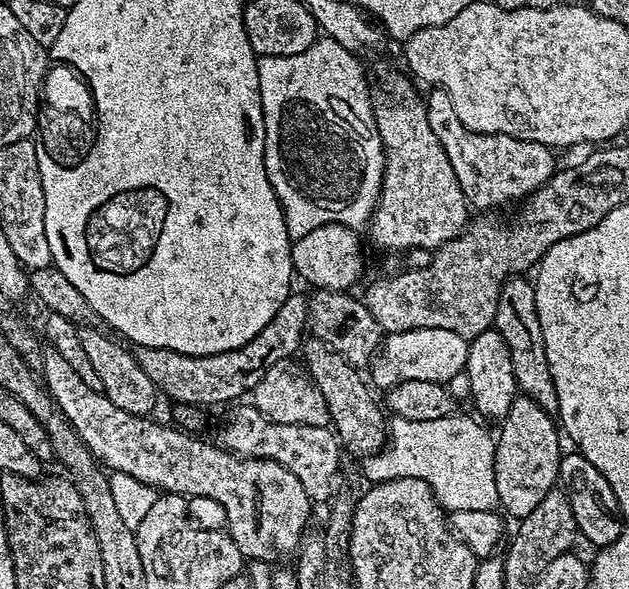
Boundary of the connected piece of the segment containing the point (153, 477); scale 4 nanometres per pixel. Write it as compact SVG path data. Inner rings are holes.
M50 344L43 347L42 368L42 381L48 389L48 395L56 401L74 432L78 432L82 444L86 444L101 467L134 476L135 480L166 494L183 494L189 500L209 498L210 501L217 502L228 517L226 532L232 537L234 544L238 544L245 559L257 558L276 564L279 563L279 558L291 559L299 551L300 539L309 529L308 517L312 514L314 503L306 496L306 488L302 488L298 476L294 476L290 468L282 468L282 464L265 458L243 458L219 444L211 446L200 438L191 438L188 435L191 433L175 425L163 426L160 422L151 422L153 419L143 414L131 414L122 412L122 408L114 408L103 390L86 384L86 380L82 380L82 376L74 372L70 360L66 360L66 356L62 356L62 352L58 352Z

